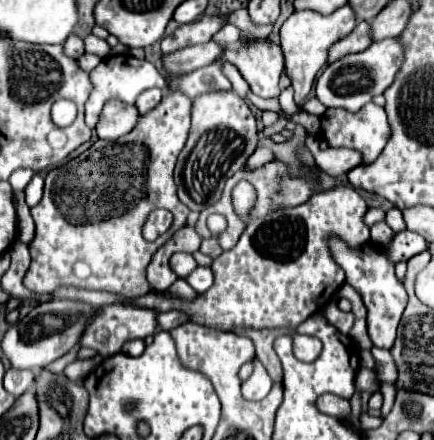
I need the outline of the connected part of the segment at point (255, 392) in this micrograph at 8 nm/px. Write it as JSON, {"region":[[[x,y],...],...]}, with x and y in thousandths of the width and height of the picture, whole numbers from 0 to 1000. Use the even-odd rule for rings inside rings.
{"region":[[[585,818],[585,827],[590,827],[590,836],[585,836],[581,855],[558,868],[558,900],[567,909],[604,909],[622,895],[627,877],[631,877],[631,868],[618,855],[618,845],[608,841],[608,832],[594,818]]]}

